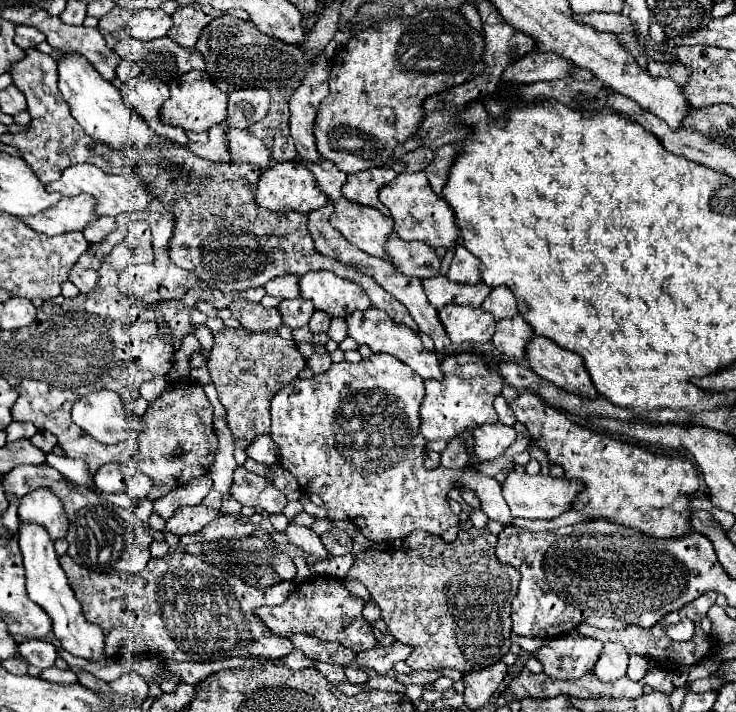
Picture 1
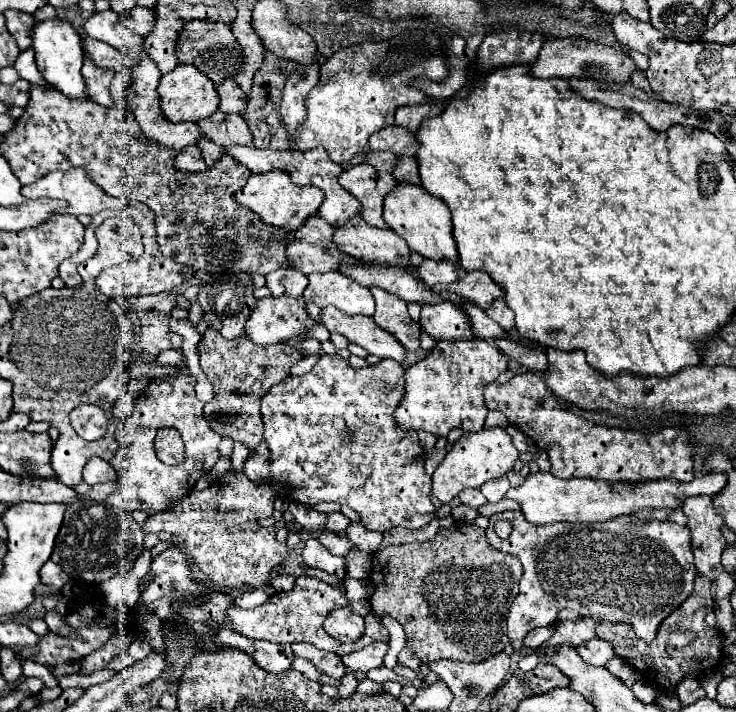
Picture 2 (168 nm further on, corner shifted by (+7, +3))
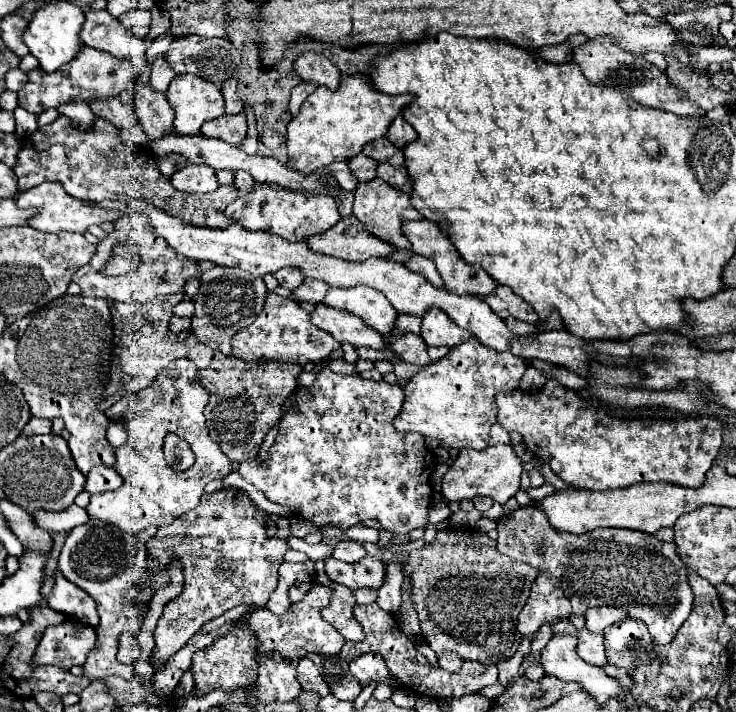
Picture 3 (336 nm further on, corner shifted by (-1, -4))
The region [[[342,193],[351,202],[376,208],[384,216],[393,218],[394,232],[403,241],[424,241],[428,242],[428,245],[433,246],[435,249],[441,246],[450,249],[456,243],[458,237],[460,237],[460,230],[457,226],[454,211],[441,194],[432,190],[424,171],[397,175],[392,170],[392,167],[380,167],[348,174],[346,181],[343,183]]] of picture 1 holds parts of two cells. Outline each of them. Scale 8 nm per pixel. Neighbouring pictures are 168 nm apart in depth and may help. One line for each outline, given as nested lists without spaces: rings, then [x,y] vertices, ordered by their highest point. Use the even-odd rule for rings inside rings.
[[[380,167],[363,170],[347,175],[342,193],[347,200],[380,210],[384,216],[390,216],[390,210],[381,203],[379,189],[393,181],[397,174],[392,167]]]
[[[424,171],[398,174],[393,181],[379,189],[379,198],[381,203],[390,210],[390,217],[394,220],[394,232],[403,241],[424,241],[435,249],[441,246],[450,249],[460,237],[460,230],[457,226],[454,211],[441,194],[432,190]]]

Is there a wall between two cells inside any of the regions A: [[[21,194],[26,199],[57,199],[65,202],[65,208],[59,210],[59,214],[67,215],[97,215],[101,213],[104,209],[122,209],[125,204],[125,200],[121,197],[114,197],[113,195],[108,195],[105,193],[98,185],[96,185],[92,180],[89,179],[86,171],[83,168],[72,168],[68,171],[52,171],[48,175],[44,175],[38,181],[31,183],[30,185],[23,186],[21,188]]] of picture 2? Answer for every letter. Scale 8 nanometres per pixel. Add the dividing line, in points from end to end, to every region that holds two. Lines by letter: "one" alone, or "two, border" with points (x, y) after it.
A: one

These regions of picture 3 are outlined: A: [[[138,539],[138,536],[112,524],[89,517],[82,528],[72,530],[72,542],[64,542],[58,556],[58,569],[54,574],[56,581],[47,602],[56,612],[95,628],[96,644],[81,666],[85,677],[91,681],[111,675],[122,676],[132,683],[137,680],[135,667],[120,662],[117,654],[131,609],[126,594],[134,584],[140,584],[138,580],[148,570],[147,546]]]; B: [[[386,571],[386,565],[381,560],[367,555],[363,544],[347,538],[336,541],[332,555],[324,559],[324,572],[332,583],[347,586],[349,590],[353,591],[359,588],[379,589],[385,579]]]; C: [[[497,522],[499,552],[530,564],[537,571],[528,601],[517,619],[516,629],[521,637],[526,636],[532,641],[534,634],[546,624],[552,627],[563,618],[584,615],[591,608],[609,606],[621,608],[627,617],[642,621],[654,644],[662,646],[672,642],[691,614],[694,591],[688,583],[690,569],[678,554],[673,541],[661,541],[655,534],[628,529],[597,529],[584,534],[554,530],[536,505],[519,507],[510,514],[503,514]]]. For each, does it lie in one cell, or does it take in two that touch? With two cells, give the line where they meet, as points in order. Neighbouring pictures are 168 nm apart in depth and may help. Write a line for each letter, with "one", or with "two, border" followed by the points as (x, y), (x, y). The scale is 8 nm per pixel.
A: two, border (56, 571), (59, 571), (70, 581), (81, 587), (95, 602), (99, 616), (96, 628)
B: two, border (331, 555), (346, 562), (357, 561), (366, 555)
C: one

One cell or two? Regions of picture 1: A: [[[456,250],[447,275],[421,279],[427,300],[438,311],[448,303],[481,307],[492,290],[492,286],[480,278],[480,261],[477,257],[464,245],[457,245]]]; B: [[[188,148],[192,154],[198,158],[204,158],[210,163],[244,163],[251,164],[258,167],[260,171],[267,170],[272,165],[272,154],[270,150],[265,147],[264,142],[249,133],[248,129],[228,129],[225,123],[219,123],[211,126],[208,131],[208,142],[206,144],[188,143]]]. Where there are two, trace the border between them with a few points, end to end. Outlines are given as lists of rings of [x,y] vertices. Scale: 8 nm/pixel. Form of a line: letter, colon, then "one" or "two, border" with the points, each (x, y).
A: two, border (446, 277), (461, 283), (471, 284), (481, 281)
B: two, border (227, 128), (227, 152), (231, 160)

